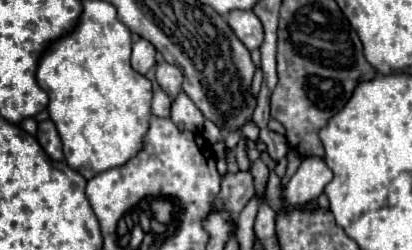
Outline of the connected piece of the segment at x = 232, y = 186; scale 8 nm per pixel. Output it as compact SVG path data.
M227 172L221 178L221 192L215 198L215 208L225 208L237 216L245 204L255 196L253 177L249 172Z

